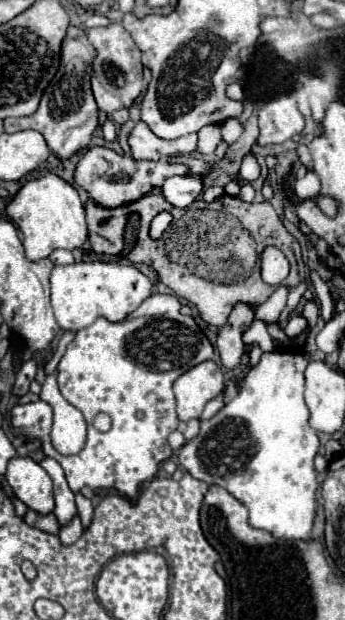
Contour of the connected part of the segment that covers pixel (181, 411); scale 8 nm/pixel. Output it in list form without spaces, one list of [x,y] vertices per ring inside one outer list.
[[[203,361],[183,373],[175,383],[177,415],[181,421],[189,421],[203,413],[209,399],[223,391],[223,371],[215,361]]]

